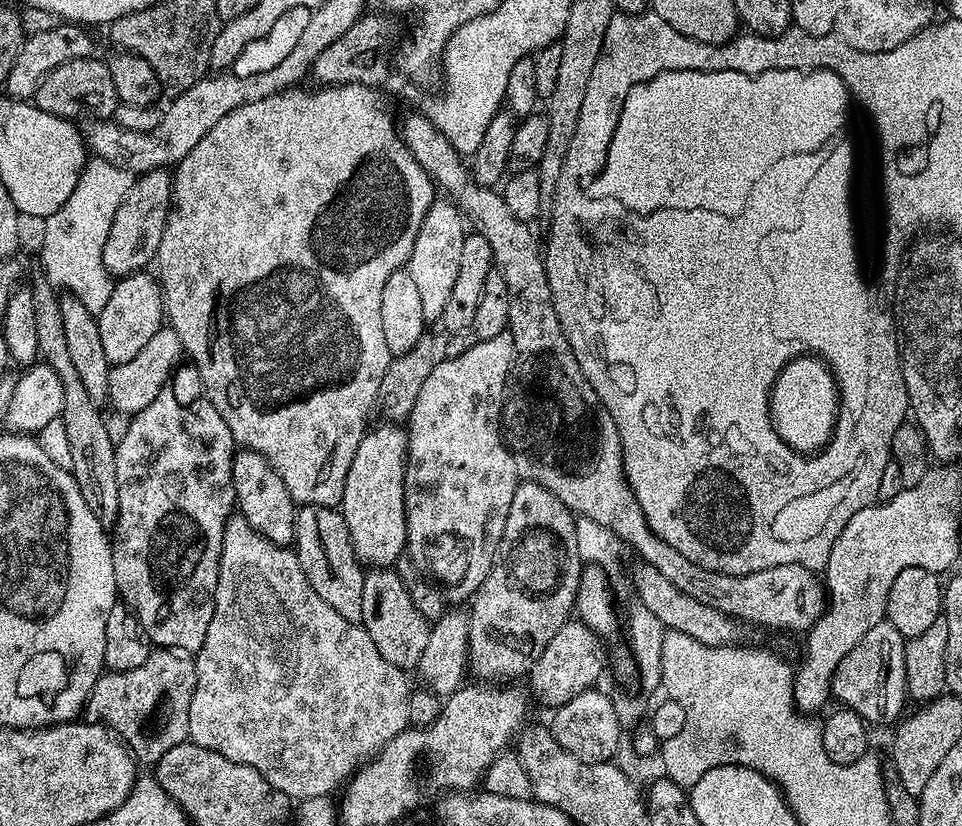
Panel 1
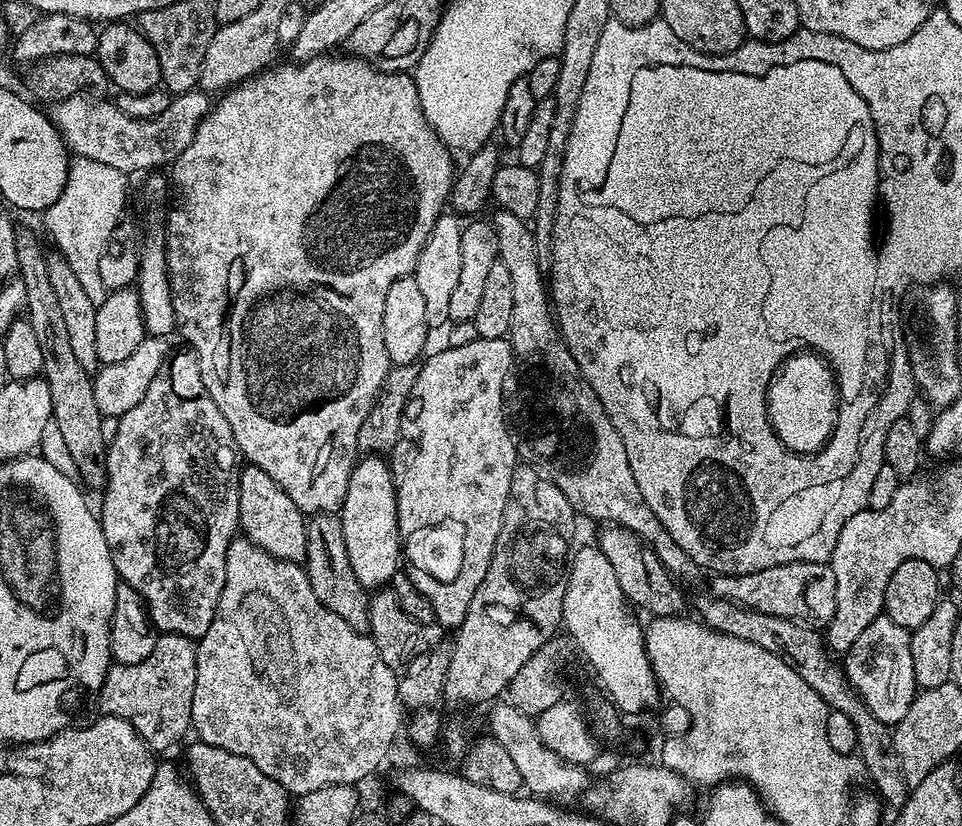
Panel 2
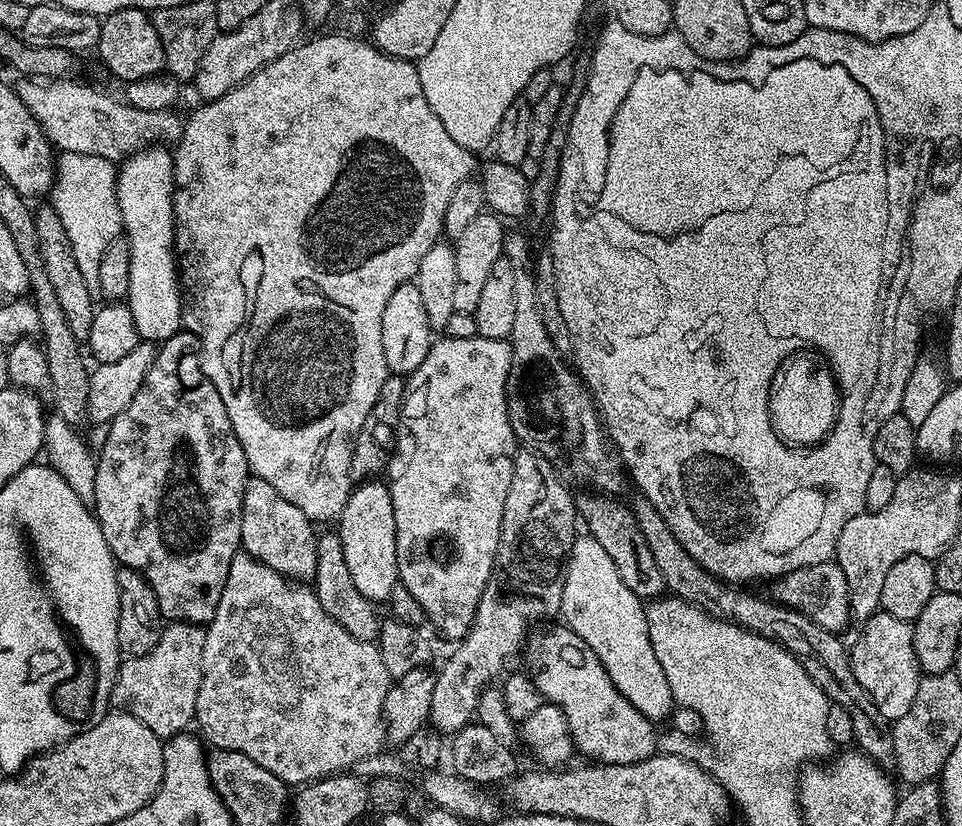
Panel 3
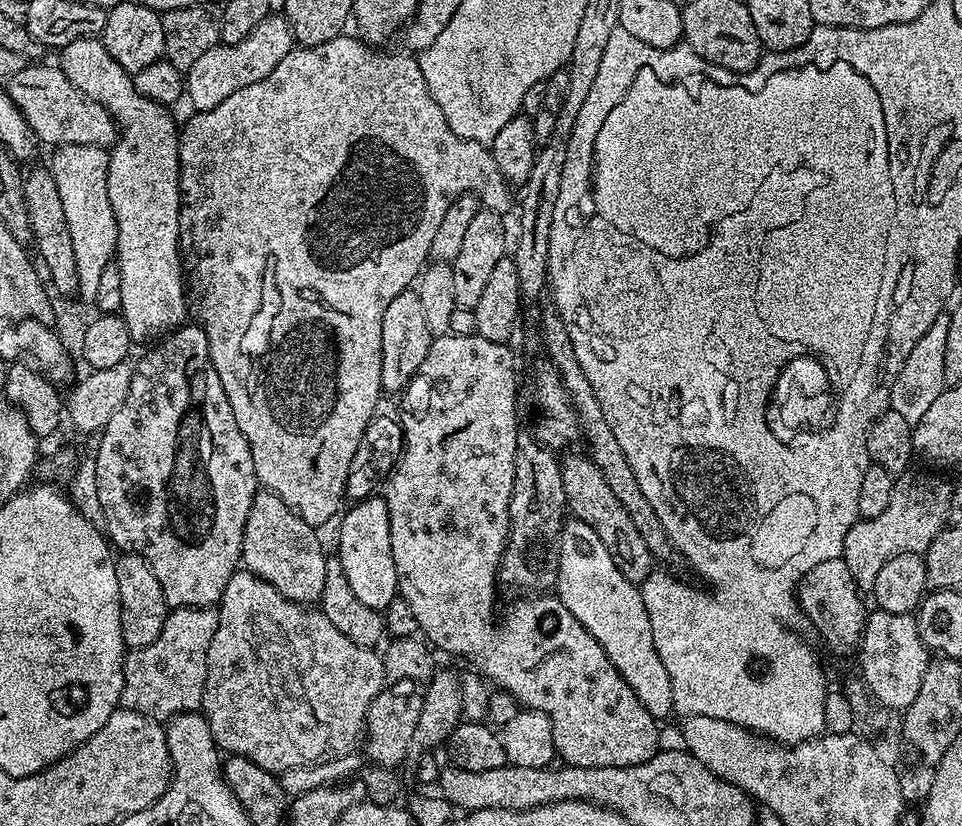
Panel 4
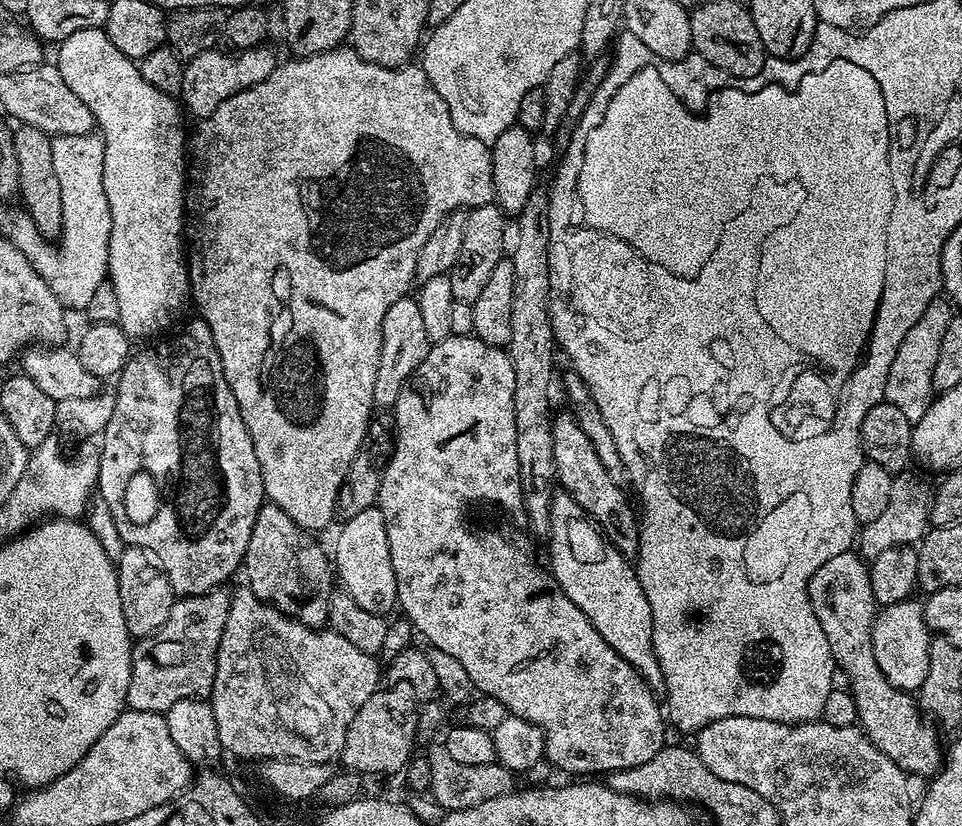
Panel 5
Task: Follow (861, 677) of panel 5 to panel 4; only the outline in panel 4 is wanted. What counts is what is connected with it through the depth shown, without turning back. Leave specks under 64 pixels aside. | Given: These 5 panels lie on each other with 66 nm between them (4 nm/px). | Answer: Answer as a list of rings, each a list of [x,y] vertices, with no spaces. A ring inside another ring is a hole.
[[[843,558],[830,562],[818,562],[810,574],[800,580],[798,599],[803,615],[816,627],[816,632],[828,643],[828,648],[838,655],[844,656],[847,652],[855,653],[864,637],[864,622],[866,607],[862,590],[850,574],[850,566],[846,566]]]

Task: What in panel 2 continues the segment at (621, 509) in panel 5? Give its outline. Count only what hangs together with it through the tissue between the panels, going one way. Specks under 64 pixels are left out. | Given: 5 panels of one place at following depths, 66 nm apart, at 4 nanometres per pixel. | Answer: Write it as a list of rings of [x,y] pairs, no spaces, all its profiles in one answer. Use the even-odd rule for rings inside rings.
[[[604,526],[599,530],[601,532],[598,547],[602,550],[602,554],[606,554],[614,575],[618,578],[618,586],[622,586],[622,594],[629,604],[635,606],[641,613],[649,612],[647,615],[652,618],[679,616],[685,611],[684,592],[680,589],[683,587],[666,570],[666,566],[658,562],[658,554],[654,554],[652,548],[641,542],[638,534],[615,526]]]

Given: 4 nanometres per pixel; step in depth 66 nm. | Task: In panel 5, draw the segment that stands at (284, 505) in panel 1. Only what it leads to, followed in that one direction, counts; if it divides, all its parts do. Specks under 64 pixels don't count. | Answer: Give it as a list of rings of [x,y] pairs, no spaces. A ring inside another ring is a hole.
[[[266,502],[258,510],[258,518],[254,518],[254,530],[250,530],[250,546],[246,546],[246,554],[242,565],[242,576],[245,576],[246,587],[260,600],[273,604],[280,612],[292,619],[303,622],[308,627],[323,627],[327,623],[329,602],[334,591],[334,568],[330,556],[324,553],[317,537],[308,532],[286,510],[278,505]]]

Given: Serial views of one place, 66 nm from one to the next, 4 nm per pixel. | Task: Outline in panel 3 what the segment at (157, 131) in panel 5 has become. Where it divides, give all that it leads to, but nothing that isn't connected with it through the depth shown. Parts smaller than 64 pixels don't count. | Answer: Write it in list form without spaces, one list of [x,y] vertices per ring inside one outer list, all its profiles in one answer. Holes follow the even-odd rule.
[[[149,146],[135,152],[119,165],[116,174],[116,197],[118,210],[124,223],[122,232],[126,237],[126,247],[130,250],[130,290],[126,297],[128,309],[134,314],[134,326],[141,341],[163,342],[169,340],[182,328],[182,293],[178,279],[176,258],[176,223],[172,213],[172,195],[176,189],[172,152],[164,146]]]

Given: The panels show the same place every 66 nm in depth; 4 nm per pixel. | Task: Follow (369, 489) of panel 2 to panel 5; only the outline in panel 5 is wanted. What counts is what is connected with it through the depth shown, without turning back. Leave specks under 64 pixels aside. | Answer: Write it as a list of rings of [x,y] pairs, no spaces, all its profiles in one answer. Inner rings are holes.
[[[379,507],[362,510],[354,518],[339,525],[340,533],[336,536],[336,556],[334,552],[334,572],[343,591],[374,614],[384,616],[391,608],[397,607],[394,566],[390,566],[390,542],[386,542],[386,522]]]

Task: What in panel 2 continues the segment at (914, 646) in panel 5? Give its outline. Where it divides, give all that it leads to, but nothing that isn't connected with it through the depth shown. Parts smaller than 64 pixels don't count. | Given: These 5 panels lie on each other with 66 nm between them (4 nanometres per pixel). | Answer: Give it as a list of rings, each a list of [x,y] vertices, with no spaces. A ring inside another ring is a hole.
[[[880,615],[858,634],[858,642],[850,646],[843,657],[842,667],[848,675],[853,690],[860,695],[862,702],[878,718],[878,722],[894,726],[906,718],[912,700],[918,691],[914,678],[914,654],[910,654],[912,632],[898,626],[890,617]]]

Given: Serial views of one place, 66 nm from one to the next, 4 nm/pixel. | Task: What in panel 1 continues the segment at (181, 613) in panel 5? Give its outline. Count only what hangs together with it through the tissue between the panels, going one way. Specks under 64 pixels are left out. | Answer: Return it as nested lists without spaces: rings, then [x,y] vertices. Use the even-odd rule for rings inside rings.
[[[154,650],[146,658],[146,662],[142,662],[142,666],[134,666],[134,670],[129,672],[110,672],[105,671],[98,678],[98,682],[94,686],[94,690],[90,694],[86,705],[86,716],[89,721],[103,724],[105,728],[111,728],[125,744],[128,745],[133,756],[141,765],[148,764],[154,766],[162,758],[162,754],[166,754],[166,750],[170,750],[174,746],[185,743],[188,740],[188,723],[190,722],[190,698],[194,698],[194,686],[196,685],[196,662],[191,655],[181,654],[176,650]]]

